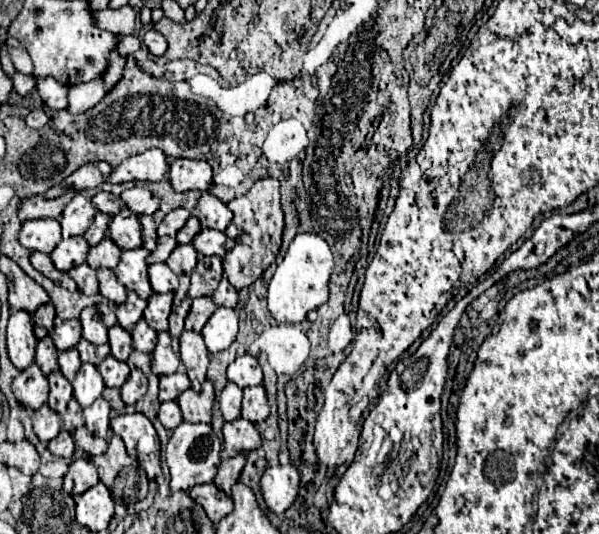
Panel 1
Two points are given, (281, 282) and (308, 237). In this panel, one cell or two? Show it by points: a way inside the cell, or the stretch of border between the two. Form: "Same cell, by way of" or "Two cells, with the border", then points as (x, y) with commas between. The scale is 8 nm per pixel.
Same cell, by way of (294, 260)

